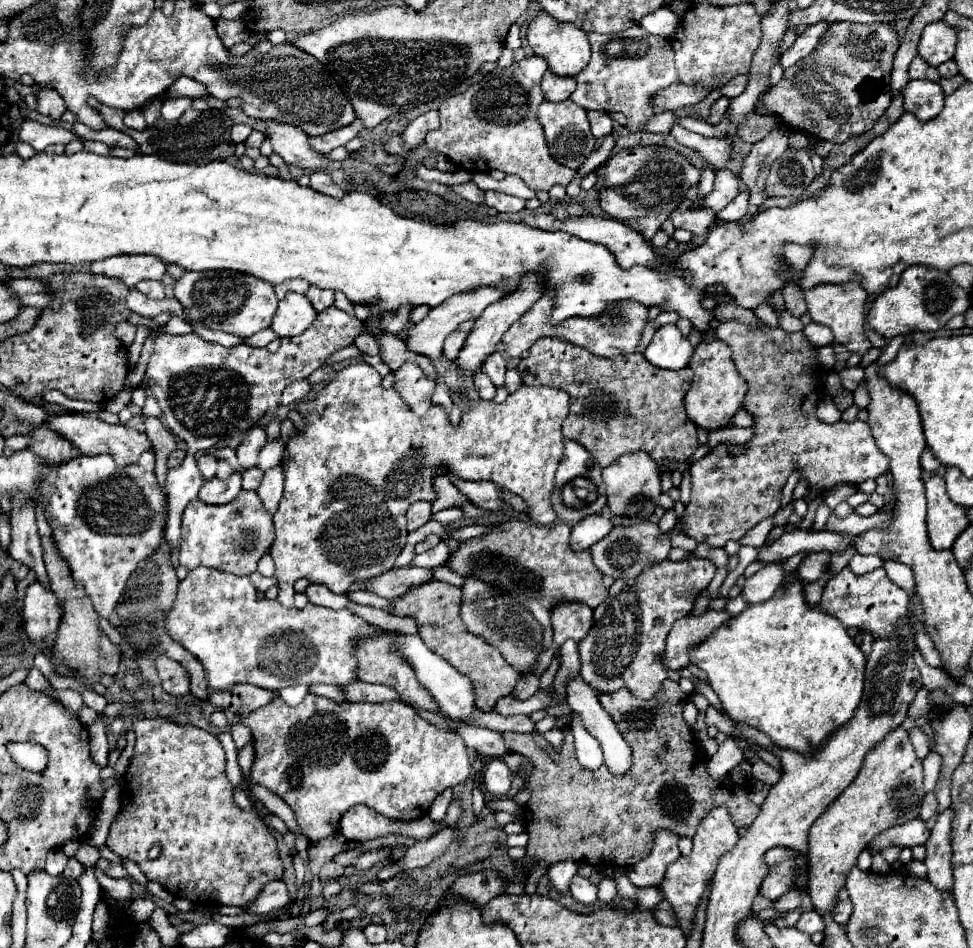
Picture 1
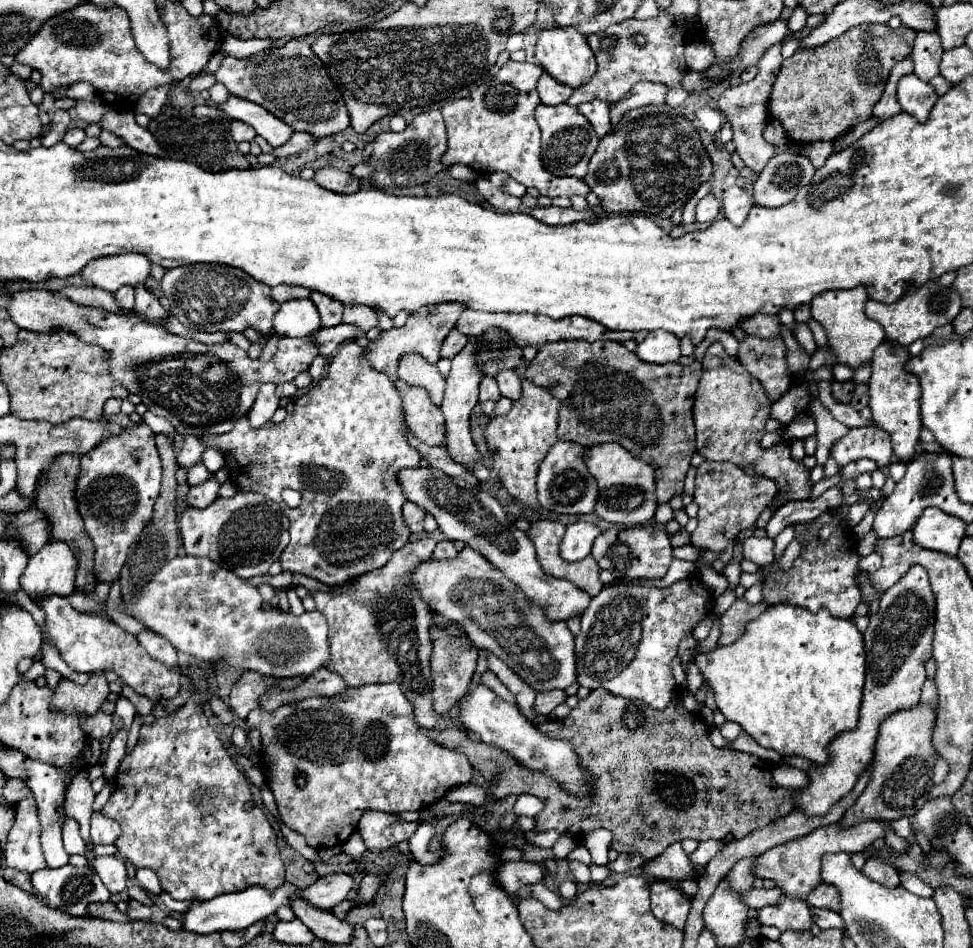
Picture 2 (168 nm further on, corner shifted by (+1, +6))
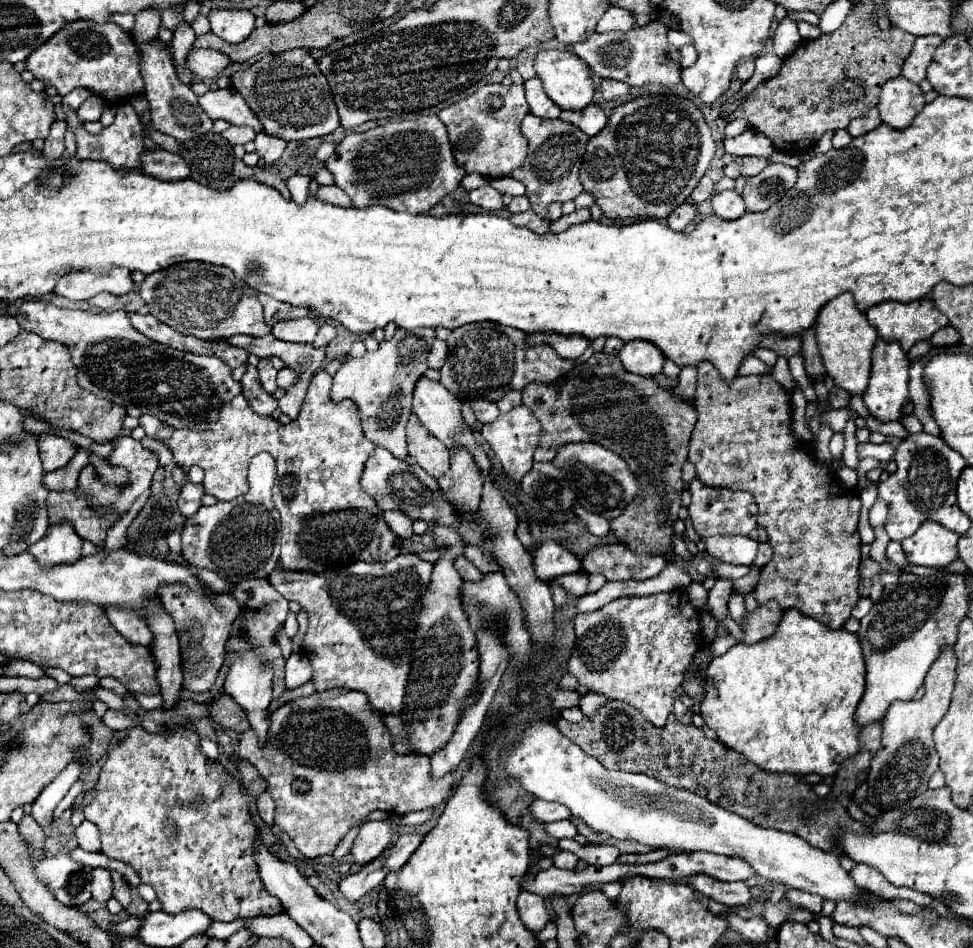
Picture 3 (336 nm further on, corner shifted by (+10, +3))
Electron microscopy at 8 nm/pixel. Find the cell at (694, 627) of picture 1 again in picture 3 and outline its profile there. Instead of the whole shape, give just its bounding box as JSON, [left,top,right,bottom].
[744,601,784,645]

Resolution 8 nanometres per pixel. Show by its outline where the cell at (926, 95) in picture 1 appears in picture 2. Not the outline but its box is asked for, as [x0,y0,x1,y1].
[897,74,937,122]

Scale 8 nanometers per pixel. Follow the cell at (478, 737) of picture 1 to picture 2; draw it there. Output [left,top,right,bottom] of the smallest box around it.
[313,536,465,730]

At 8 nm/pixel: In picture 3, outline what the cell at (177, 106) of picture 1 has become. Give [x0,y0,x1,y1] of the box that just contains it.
[188,49,232,79]

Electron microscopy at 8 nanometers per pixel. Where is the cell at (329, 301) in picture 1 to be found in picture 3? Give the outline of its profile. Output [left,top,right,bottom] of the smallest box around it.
[314,321,336,347]

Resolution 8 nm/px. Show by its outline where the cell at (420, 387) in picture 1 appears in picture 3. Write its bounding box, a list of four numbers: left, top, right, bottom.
[406,413,450,479]

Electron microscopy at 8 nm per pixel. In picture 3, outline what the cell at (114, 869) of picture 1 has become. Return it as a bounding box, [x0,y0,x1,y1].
[92,869,112,903]

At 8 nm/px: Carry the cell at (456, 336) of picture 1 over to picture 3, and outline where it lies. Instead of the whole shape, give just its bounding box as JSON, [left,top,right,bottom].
[428,339,446,369]

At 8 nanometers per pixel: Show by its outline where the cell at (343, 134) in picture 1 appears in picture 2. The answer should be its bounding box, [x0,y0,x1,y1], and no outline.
[255,132,319,158]

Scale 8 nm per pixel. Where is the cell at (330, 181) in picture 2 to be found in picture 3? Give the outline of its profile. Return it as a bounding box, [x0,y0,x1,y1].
[316,185,352,207]

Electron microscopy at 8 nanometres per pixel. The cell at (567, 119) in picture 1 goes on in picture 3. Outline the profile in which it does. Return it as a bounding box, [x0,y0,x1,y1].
[510,115,588,221]

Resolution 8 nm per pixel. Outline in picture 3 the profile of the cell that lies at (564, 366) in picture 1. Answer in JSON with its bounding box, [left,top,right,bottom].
[522,353,696,555]

